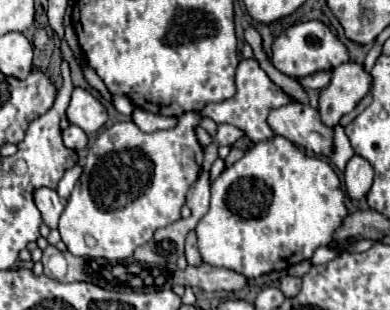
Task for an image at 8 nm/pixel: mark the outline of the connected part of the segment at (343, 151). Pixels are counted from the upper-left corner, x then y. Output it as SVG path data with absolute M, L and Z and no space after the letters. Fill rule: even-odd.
M341 124L333 126L333 150L331 150L331 156L329 156L331 162L333 162L339 170L343 170L345 164L347 164L347 160L354 155L355 152L353 148L351 148L351 144L349 144L349 138L345 136L343 126L341 126Z

